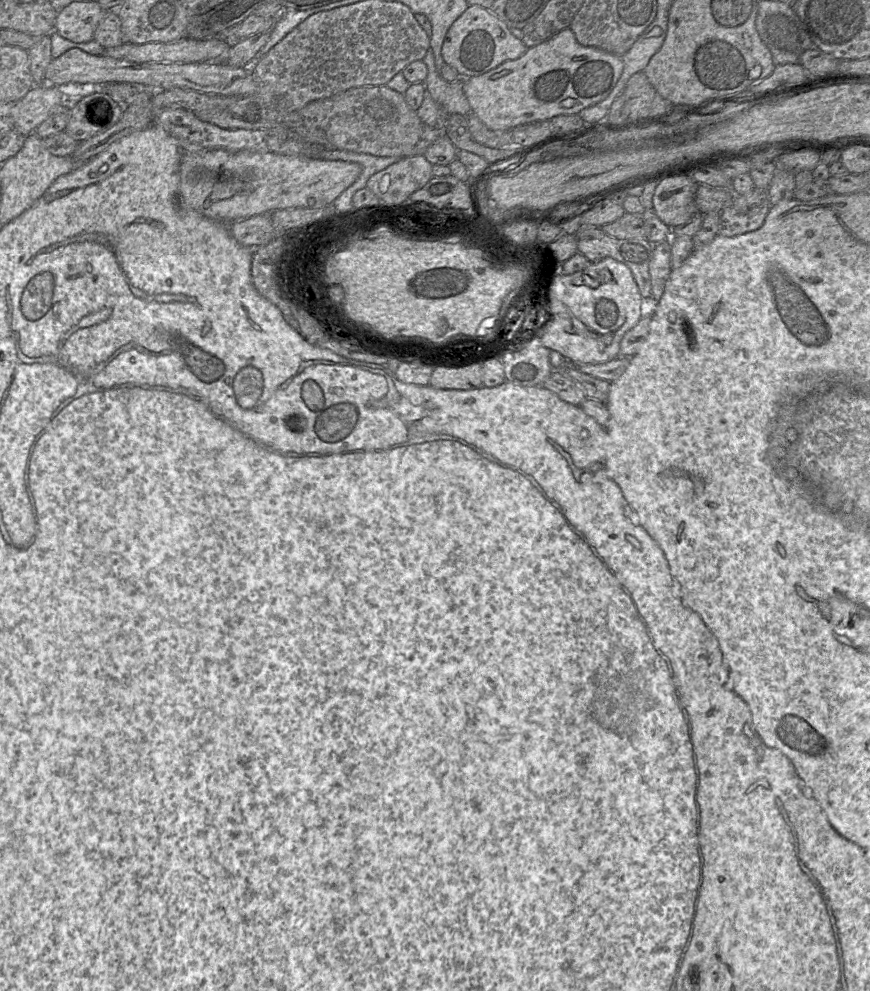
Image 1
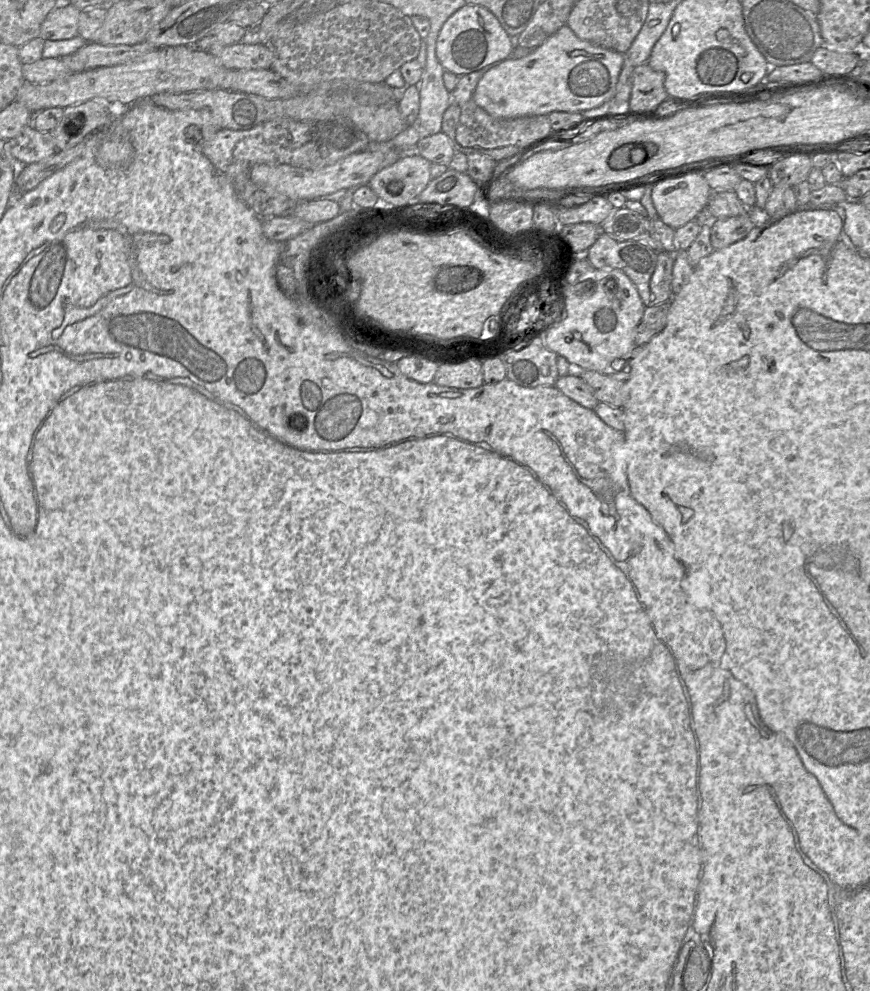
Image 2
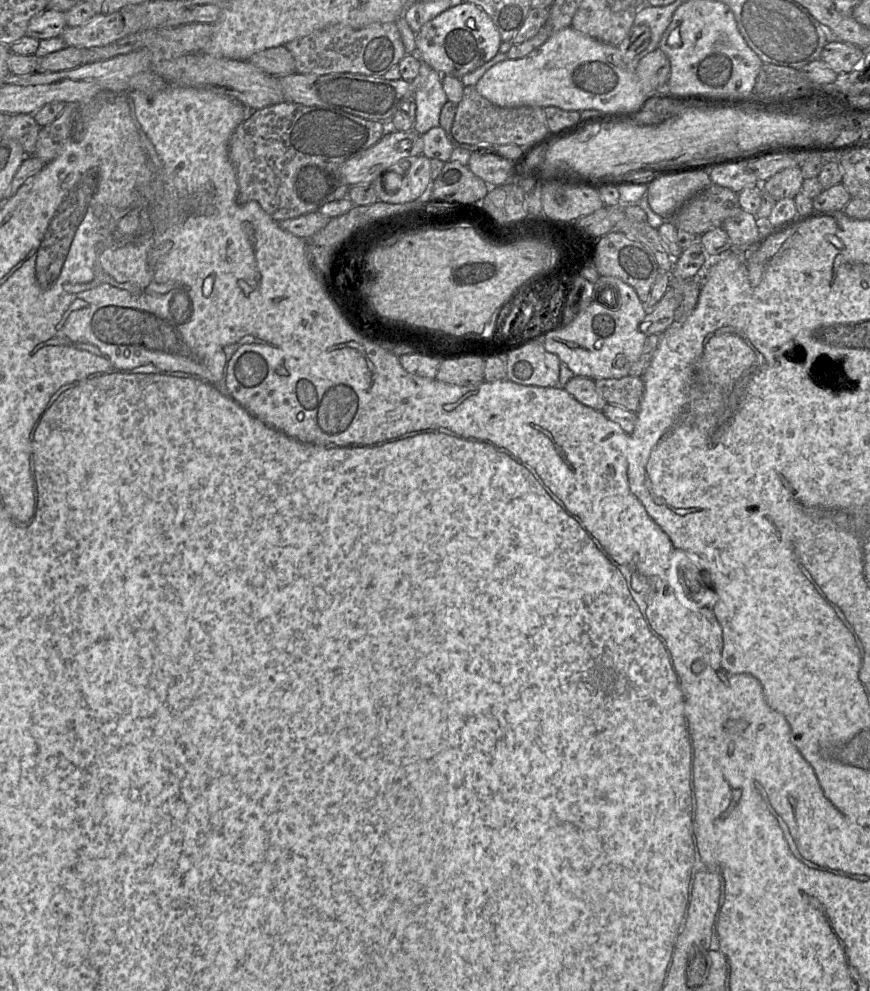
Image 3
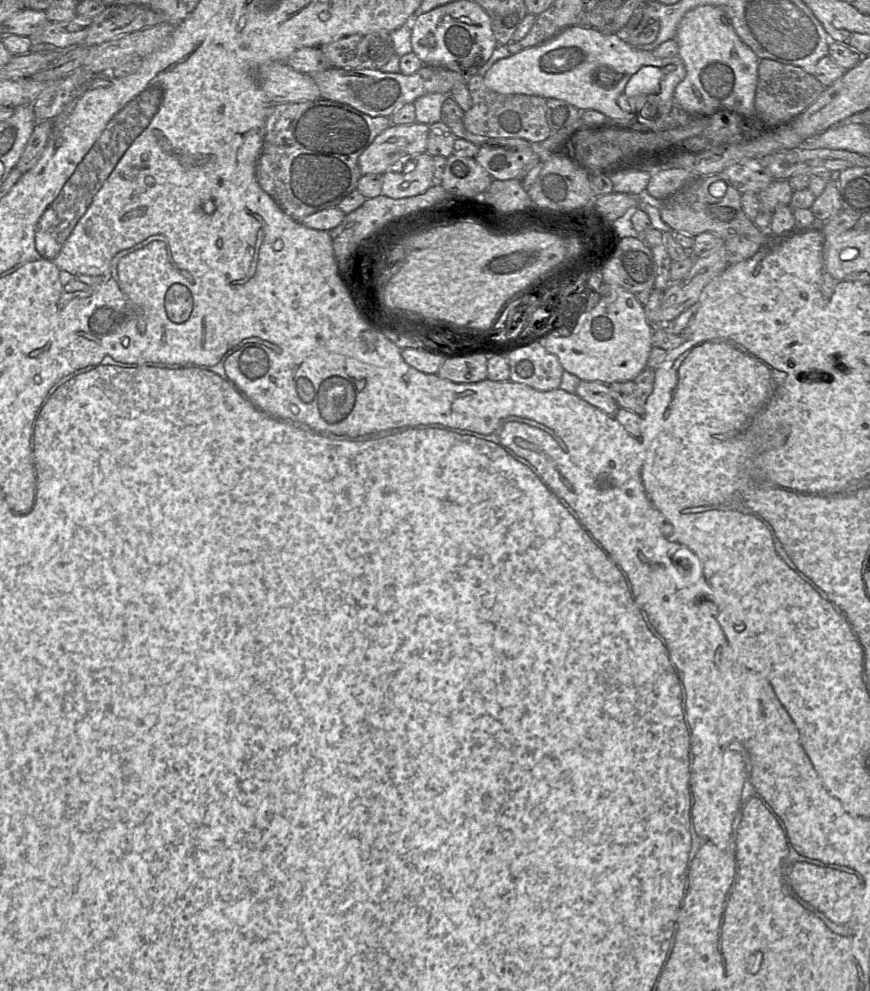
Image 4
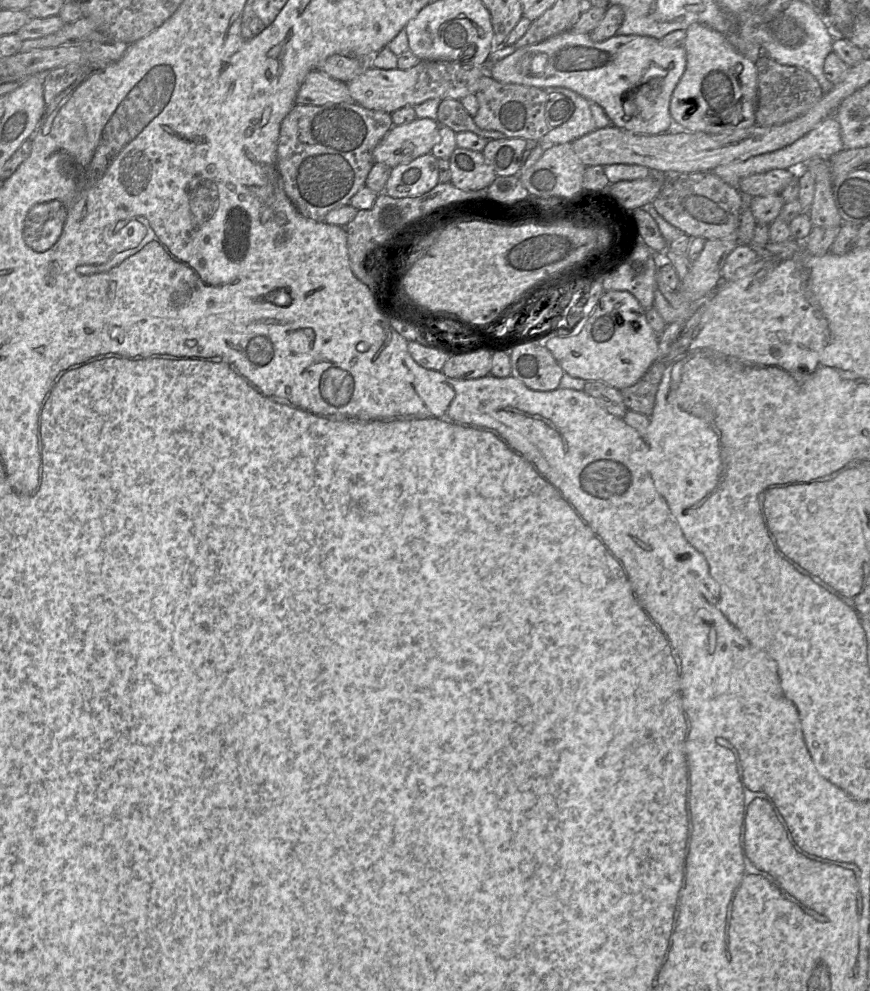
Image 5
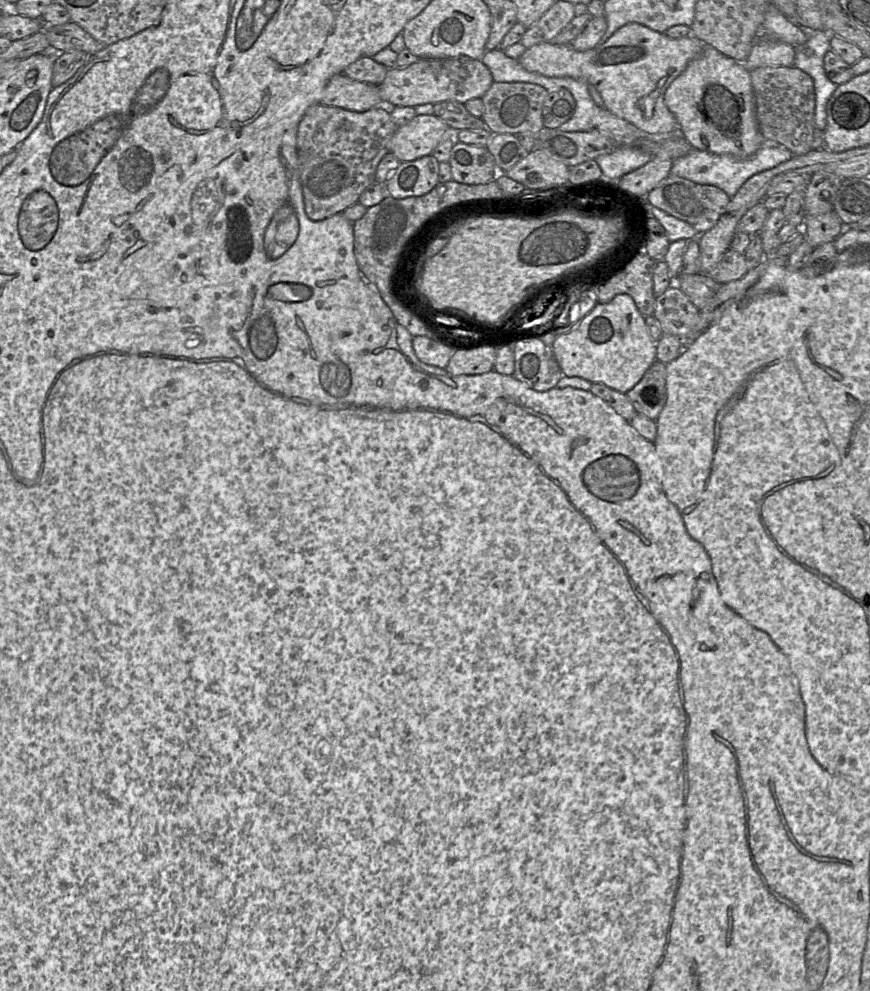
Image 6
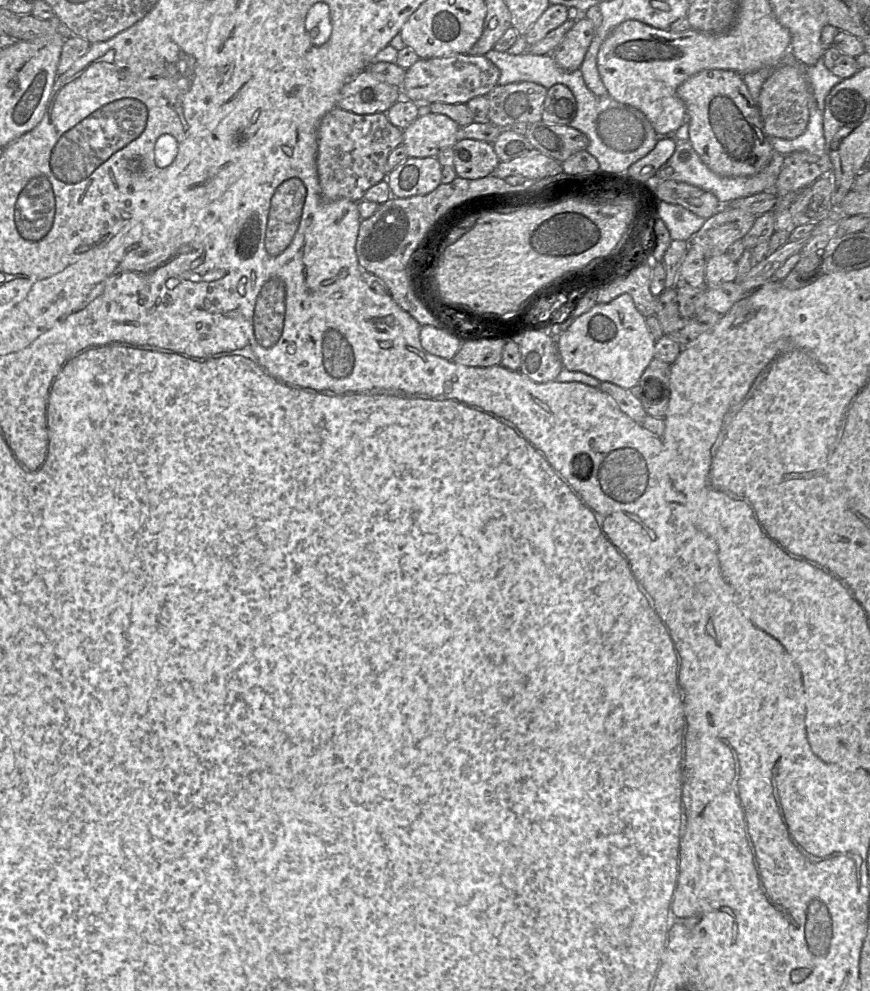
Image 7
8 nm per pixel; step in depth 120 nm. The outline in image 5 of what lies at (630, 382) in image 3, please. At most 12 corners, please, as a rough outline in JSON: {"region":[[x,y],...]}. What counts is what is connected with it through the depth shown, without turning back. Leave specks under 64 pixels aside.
{"region":[[658,359],[619,390],[628,410],[650,417],[668,363]]}

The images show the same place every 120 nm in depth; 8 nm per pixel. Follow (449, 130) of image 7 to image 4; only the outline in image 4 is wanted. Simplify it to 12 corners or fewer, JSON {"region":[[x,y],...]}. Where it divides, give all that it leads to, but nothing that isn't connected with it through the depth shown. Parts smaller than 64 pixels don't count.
{"region":[[391,125],[358,158],[362,175],[385,173],[426,152],[429,125]]}

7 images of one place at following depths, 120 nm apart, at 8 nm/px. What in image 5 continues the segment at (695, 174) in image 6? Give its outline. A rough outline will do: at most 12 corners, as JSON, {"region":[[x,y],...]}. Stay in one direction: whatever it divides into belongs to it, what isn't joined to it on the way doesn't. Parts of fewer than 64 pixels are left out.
{"region":[[834,117],[791,145],[712,170],[737,188],[742,178],[796,170],[844,150]]}

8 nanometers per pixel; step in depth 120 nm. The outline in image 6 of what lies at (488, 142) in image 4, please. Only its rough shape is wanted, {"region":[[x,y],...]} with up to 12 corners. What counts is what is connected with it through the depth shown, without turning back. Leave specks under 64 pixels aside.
{"region":[[457,101],[433,104],[433,112],[452,130],[489,130]]}

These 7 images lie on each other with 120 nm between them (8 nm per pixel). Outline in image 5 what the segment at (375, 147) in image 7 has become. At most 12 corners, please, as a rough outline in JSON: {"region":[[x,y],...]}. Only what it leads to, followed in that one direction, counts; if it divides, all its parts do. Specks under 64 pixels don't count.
{"region":[[296,104],[277,167],[323,221],[365,186],[391,114]]}

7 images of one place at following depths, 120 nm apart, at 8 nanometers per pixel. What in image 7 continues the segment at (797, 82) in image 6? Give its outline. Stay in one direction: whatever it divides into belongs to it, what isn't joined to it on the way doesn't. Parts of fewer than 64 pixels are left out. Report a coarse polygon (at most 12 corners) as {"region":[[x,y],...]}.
{"region":[[800,63],[778,66],[757,106],[767,136],[793,139],[809,121]]}

